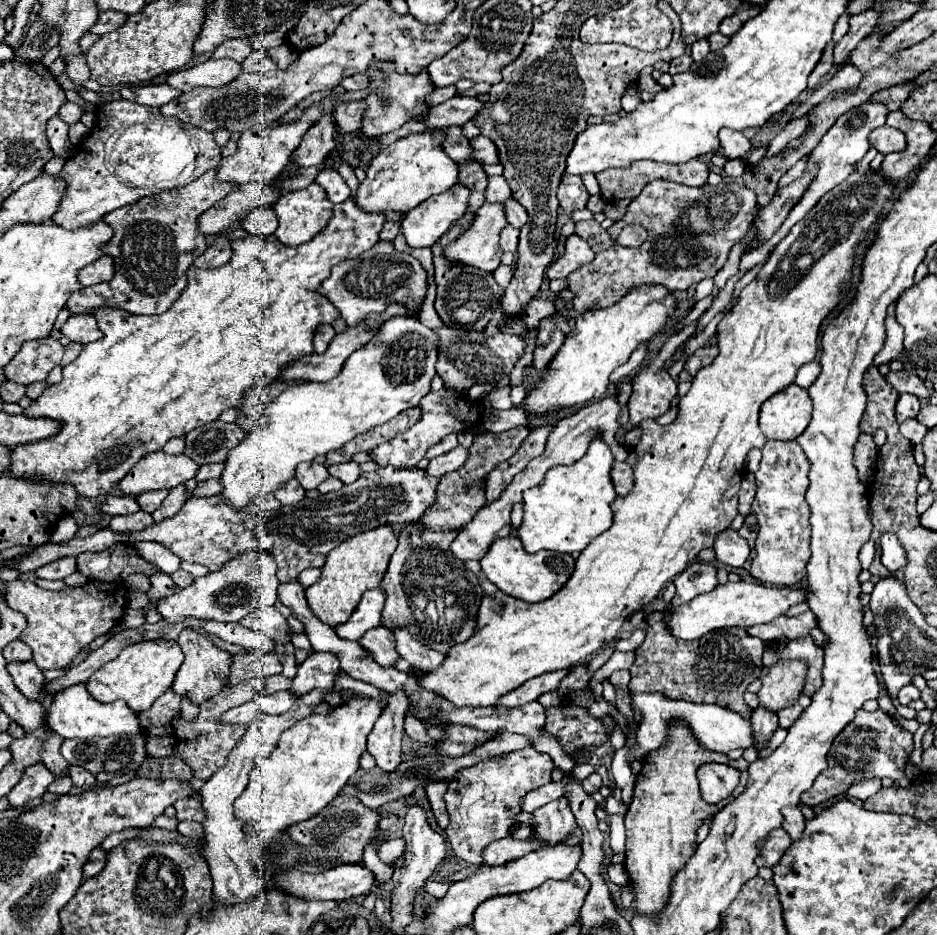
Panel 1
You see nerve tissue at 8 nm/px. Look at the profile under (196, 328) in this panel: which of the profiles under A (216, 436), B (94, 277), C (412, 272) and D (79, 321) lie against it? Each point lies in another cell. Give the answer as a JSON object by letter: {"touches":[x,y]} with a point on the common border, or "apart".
{"A":{"touches":[199,426]},"B":"apart","C":{"touches":[330,273]},"D":{"touches":[98,328]}}

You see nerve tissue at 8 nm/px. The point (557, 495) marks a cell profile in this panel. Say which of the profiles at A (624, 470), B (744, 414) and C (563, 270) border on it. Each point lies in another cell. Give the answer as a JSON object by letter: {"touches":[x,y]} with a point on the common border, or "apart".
{"A":{"touches":[611,480]},"B":{"touches":[602,531]},"C":"apart"}

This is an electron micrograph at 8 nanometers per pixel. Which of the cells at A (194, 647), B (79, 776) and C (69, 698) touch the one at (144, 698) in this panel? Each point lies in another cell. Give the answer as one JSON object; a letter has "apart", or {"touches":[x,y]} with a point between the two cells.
{"A":{"touches":[180,665]},"B":"apart","C":{"touches":[110,701]}}

